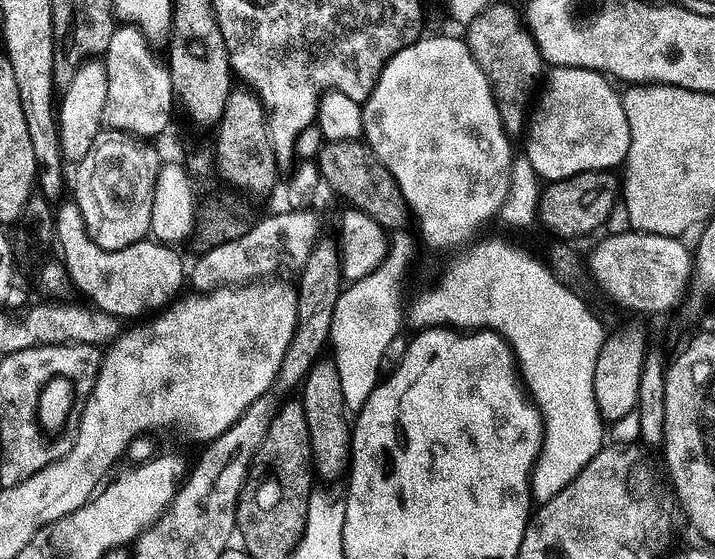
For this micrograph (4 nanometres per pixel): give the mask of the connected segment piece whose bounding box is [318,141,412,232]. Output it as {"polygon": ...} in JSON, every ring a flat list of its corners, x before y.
{"polygon":[[361,141,332,142,325,145,318,157,323,183,348,200,353,209,364,211,387,231,405,231,411,225,412,215,401,188,397,183,390,182,390,190,376,190,372,168,366,158,368,159,368,148]]}

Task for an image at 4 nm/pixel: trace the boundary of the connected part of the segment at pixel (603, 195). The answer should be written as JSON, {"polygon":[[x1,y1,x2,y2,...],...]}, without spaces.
{"polygon":[[611,171,582,173,570,179,549,183,541,193,538,220,557,239,569,242,598,231,612,216,622,192,621,179]]}

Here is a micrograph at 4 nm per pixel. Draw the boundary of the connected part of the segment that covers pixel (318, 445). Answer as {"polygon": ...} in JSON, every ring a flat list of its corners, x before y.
{"polygon":[[322,358,315,364,302,385,301,394,300,403,306,410,311,432,313,469,319,479,336,480,341,475,342,478,351,461,352,422,345,406,341,374,338,373,335,359]]}

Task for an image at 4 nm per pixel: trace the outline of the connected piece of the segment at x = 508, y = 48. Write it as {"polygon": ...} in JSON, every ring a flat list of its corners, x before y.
{"polygon":[[499,2,483,12,467,27,466,32,467,46,492,84,504,128,509,136,521,137,525,133,530,109,546,70,536,43,522,23,519,11,516,12,505,2]]}

